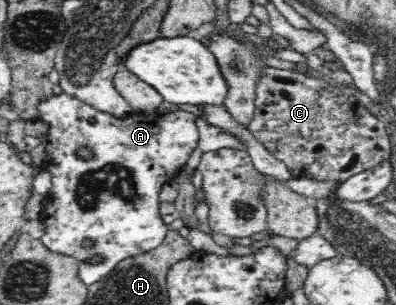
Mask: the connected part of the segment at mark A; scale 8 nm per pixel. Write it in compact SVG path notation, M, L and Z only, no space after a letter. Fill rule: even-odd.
M63 92L59 96L52 94L45 100L42 100L37 106L37 118L46 121L49 125L49 129L44 137L46 158L43 167L51 174L52 189L44 196L43 215L39 217L46 226L46 233L44 233L44 236L40 240L46 249L51 251L51 253L66 254L76 258L79 262L78 275L80 279L87 286L91 286L96 281L100 281L104 275L108 275L117 266L118 262L122 262L123 259L131 258L138 254L146 254L147 251L158 247L164 242L166 235L169 233L169 227L162 220L162 214L159 211L161 204L159 195L164 185L175 181L176 177L180 175L180 171L186 167L188 158L192 155L194 149L199 147L199 131L198 126L196 126L196 119L199 119L199 116L196 116L192 112L175 109L166 105L161 109L152 111L132 111L132 114L126 115L124 118L116 118L108 113L96 111L90 104L84 103L83 100L76 98L76 96L70 96L67 92ZM80 149L88 149L90 157L82 157ZM85 239L94 240L96 243L95 248L82 248L82 242Z

